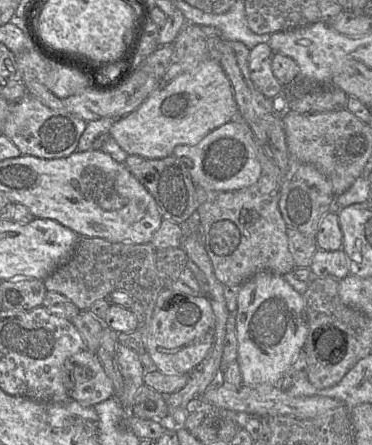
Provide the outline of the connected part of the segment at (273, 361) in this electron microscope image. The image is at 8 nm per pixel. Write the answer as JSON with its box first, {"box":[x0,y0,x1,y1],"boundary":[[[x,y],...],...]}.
{"box":[233,272,308,384],"boundary":[[[259,272],[241,285],[237,309],[233,315],[238,345],[236,362],[241,371],[243,384],[278,384],[303,350],[308,334],[303,295],[294,290],[282,276],[271,272]]]}

